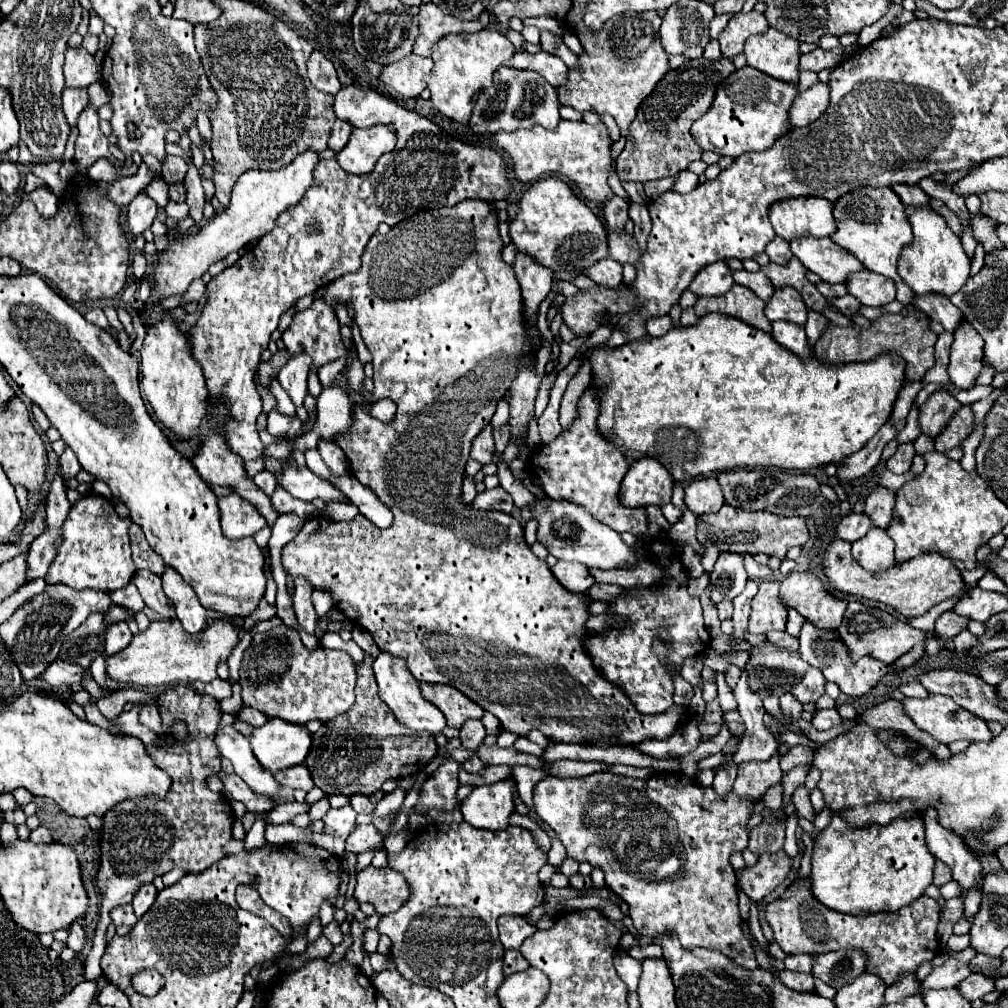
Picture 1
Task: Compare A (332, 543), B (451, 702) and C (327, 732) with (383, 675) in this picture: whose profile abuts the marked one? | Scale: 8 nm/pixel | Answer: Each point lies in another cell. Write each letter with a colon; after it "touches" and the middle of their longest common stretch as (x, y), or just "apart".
A: touches (406, 663)
B: touches (432, 703)
C: touches (390, 708)

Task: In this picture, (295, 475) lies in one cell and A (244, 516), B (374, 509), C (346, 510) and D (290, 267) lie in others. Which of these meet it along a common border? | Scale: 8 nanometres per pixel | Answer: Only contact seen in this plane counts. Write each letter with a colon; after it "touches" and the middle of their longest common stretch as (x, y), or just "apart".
A: apart
B: touches (341, 490)
C: touches (337, 502)
D: touches (283, 470)

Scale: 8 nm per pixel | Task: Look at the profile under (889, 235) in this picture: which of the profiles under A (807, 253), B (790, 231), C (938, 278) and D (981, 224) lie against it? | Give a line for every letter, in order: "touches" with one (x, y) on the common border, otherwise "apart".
A: touches (849, 252)
B: touches (835, 219)
C: touches (901, 253)
D: apart

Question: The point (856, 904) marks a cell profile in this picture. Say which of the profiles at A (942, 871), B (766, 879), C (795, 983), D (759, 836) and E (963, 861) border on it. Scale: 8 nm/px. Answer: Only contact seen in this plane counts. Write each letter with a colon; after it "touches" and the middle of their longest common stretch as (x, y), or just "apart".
A: touches (933, 871)
B: apart
C: apart
D: apart
E: touches (925, 839)

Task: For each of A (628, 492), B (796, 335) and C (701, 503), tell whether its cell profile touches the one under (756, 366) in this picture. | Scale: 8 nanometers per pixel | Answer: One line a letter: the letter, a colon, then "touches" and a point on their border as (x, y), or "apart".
A: touches (663, 466)
B: touches (789, 350)
C: touches (699, 477)

